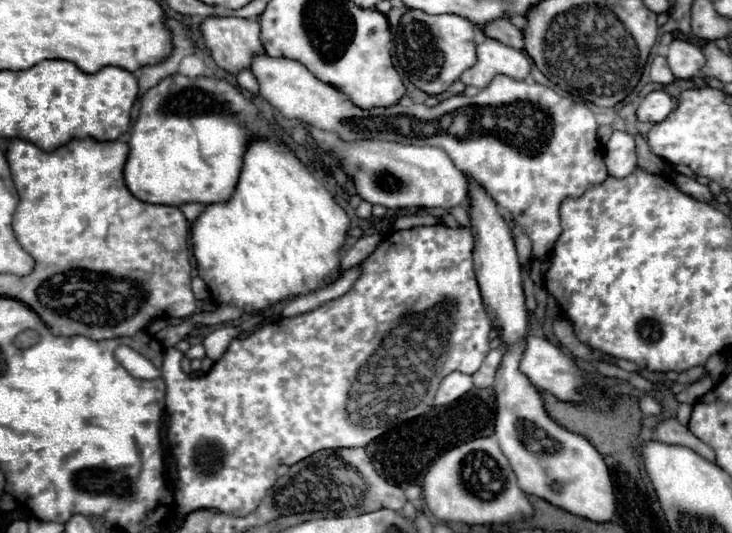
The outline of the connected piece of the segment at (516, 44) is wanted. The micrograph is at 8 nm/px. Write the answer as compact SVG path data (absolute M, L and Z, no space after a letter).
M500 19L500 21L494 21L490 23L484 33L508 47L514 47L514 49L524 49L524 35L520 29L516 29L510 21L506 19Z

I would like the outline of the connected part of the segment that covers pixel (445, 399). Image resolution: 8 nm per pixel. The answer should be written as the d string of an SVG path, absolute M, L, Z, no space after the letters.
M450 373L448 377L444 377L444 381L440 383L440 389L436 393L434 403L436 405L450 405L452 401L460 399L464 393L468 393L472 389L472 377L466 373Z

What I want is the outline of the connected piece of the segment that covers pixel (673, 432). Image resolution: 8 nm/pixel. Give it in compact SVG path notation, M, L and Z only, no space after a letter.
M666 419L664 423L660 423L656 429L654 429L654 435L658 441L666 443L666 445L682 445L682 447L688 447L692 451L696 451L700 457L704 457L706 461L710 463L716 463L716 455L712 453L712 449L702 443L696 435L690 433L688 427L680 425L676 419Z

